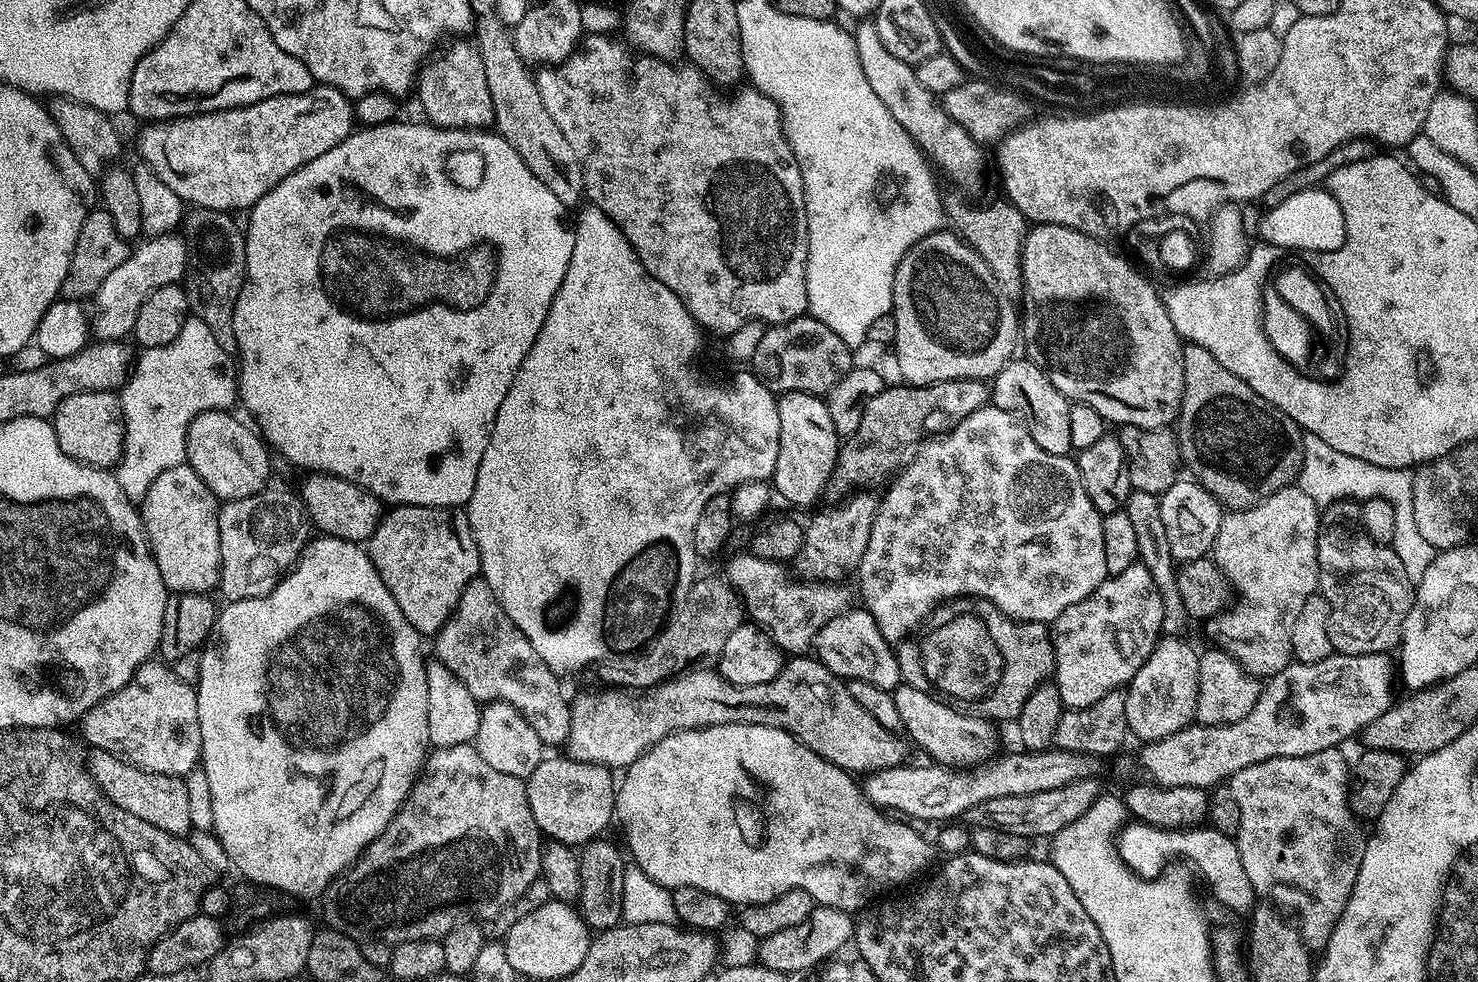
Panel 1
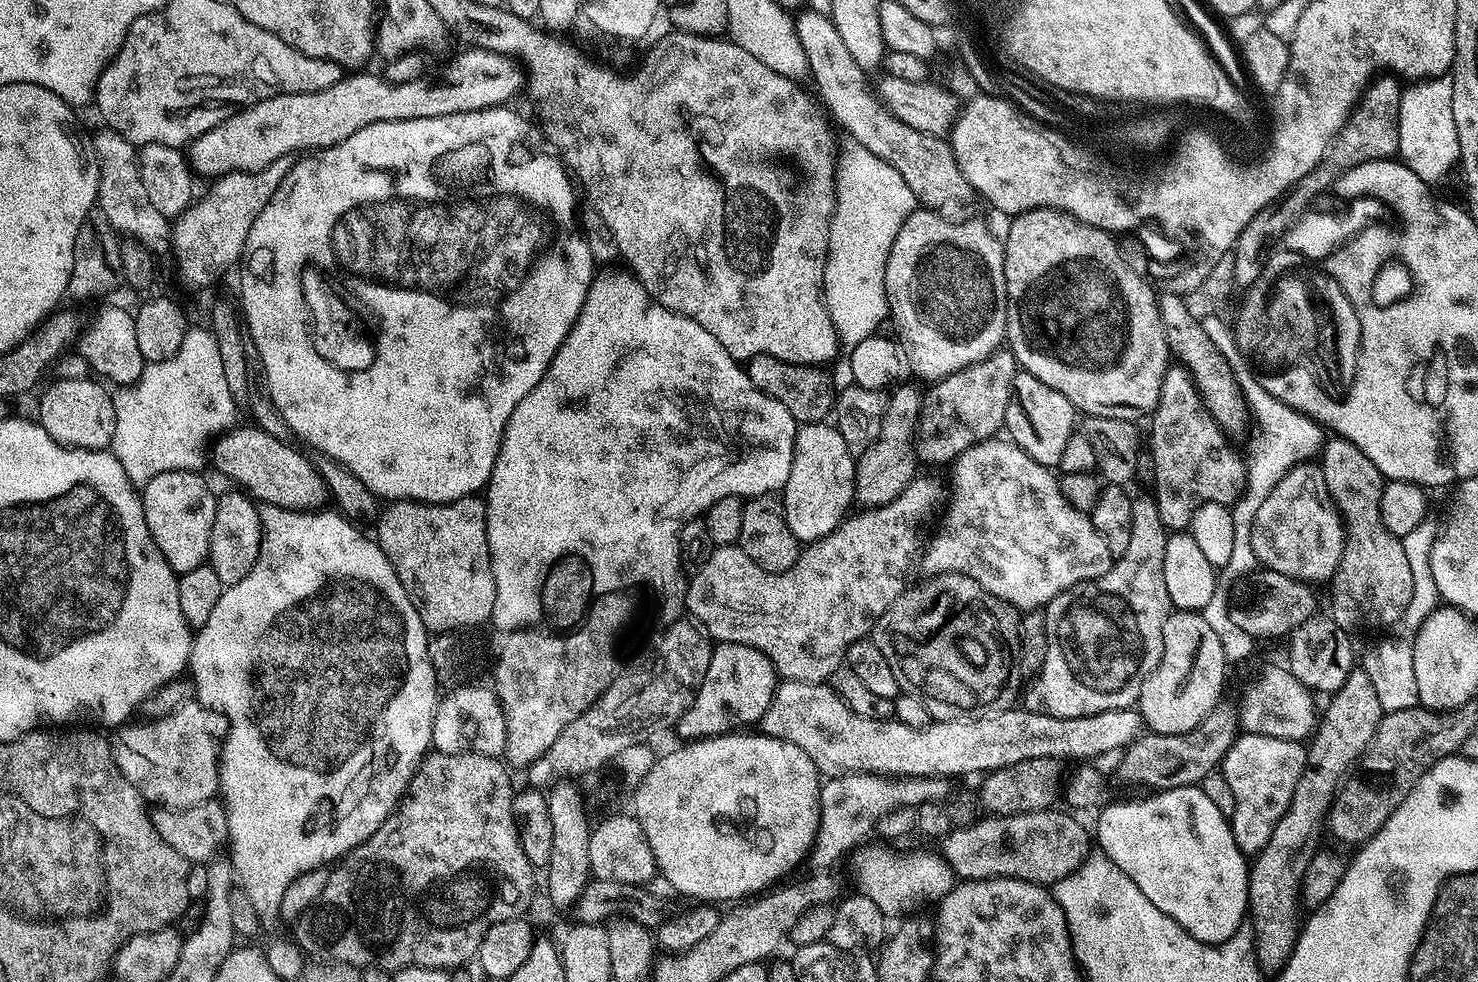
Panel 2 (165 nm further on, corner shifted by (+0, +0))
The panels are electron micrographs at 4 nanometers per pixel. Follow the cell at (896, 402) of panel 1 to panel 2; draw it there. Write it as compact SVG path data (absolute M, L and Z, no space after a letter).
M1008 350L992 352L977 364L966 366L949 376L943 376L941 380L931 385L929 392L923 393L920 402L920 420L916 423L914 447L916 459L921 465L945 464L951 465L957 456L960 456L970 446L980 444L984 440L993 439L996 431L1004 428L1006 418L1006 406L1010 402L1012 393L1012 379L1016 377L1018 365L1016 357Z

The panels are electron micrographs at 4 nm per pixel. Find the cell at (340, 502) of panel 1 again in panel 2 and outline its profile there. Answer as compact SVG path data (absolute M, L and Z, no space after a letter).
M257 426L250 428L233 427L231 430L223 433L211 445L210 460L216 463L216 468L224 476L229 476L234 480L235 485L241 486L252 498L265 504L273 504L279 508L289 508L295 512L314 512L325 507L324 504L330 500L330 493L326 482L324 481L323 471L319 467L315 468L302 453L296 448L291 448L289 441L279 440L264 433Z

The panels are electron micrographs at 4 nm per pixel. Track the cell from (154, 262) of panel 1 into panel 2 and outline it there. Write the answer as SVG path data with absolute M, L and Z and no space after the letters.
M283 156L270 166L257 172L228 172L219 177L209 196L193 199L192 205L181 216L175 217L174 227L170 232L170 252L176 255L176 272L192 288L204 288L212 284L227 268L235 269L239 265L246 246L246 238L250 238L250 226L254 226L254 218L266 210L266 202L274 198L274 190L286 178L294 163L292 156Z

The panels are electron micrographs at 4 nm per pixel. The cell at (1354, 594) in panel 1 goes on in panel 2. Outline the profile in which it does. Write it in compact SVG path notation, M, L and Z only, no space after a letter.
M1339 438L1325 443L1322 467L1326 490L1344 523L1344 549L1330 581L1332 621L1349 634L1355 633L1355 628L1399 625L1406 606L1410 606L1414 578L1410 578L1410 562L1406 558L1403 539L1382 526L1380 503L1386 478L1358 446Z

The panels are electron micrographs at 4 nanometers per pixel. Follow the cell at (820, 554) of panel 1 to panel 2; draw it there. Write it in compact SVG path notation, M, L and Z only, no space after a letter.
M903 384L891 389L879 438L856 460L854 500L857 505L860 504L864 508L877 508L889 504L894 498L898 498L898 494L902 494L902 490L906 490L918 476L914 437L916 423L920 420L922 392L912 384Z

